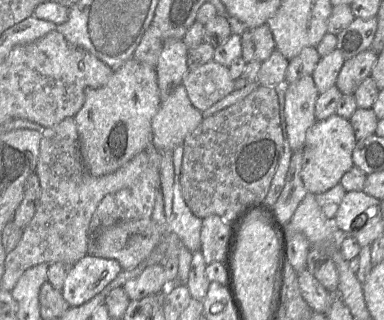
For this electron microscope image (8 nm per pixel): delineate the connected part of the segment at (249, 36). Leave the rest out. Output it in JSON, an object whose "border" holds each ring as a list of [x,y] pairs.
{"border":[[[267,24],[247,28],[241,35],[241,58],[246,62],[263,62],[276,49],[275,40]]]}

